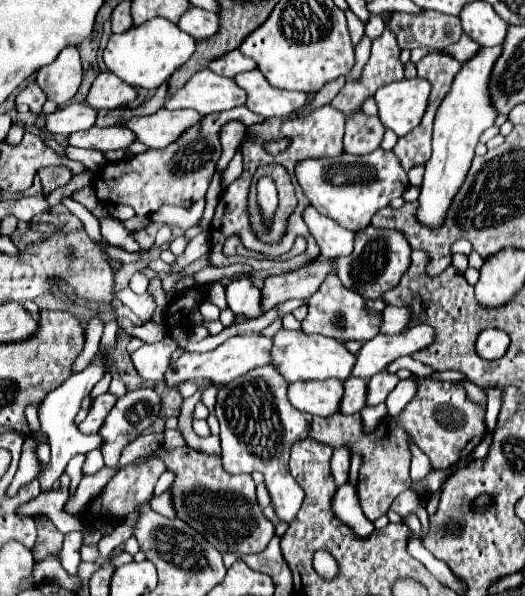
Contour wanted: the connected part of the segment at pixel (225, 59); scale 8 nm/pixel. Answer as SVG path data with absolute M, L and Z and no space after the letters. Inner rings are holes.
M231 50L231 52L223 54L221 58L211 60L207 68L213 70L213 72L217 72L217 74L221 74L221 76L233 78L235 74L239 74L239 72L243 72L243 70L253 70L253 68L257 68L257 66L255 66L255 62L253 62L251 58L243 56L239 50Z

